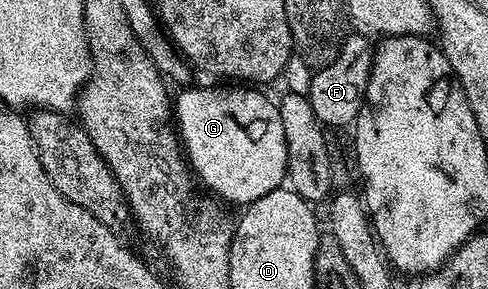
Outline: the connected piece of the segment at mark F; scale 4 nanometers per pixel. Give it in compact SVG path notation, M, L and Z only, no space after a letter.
M348 33L344 37L341 52L337 56L337 60L333 60L333 64L314 71L311 75L311 83L306 94L307 99L309 104L313 104L313 112L317 112L319 121L327 128L332 128L331 126L350 127L361 112L367 96L367 81L371 75L373 42L370 42L372 39L366 33L355 33L359 34Z

